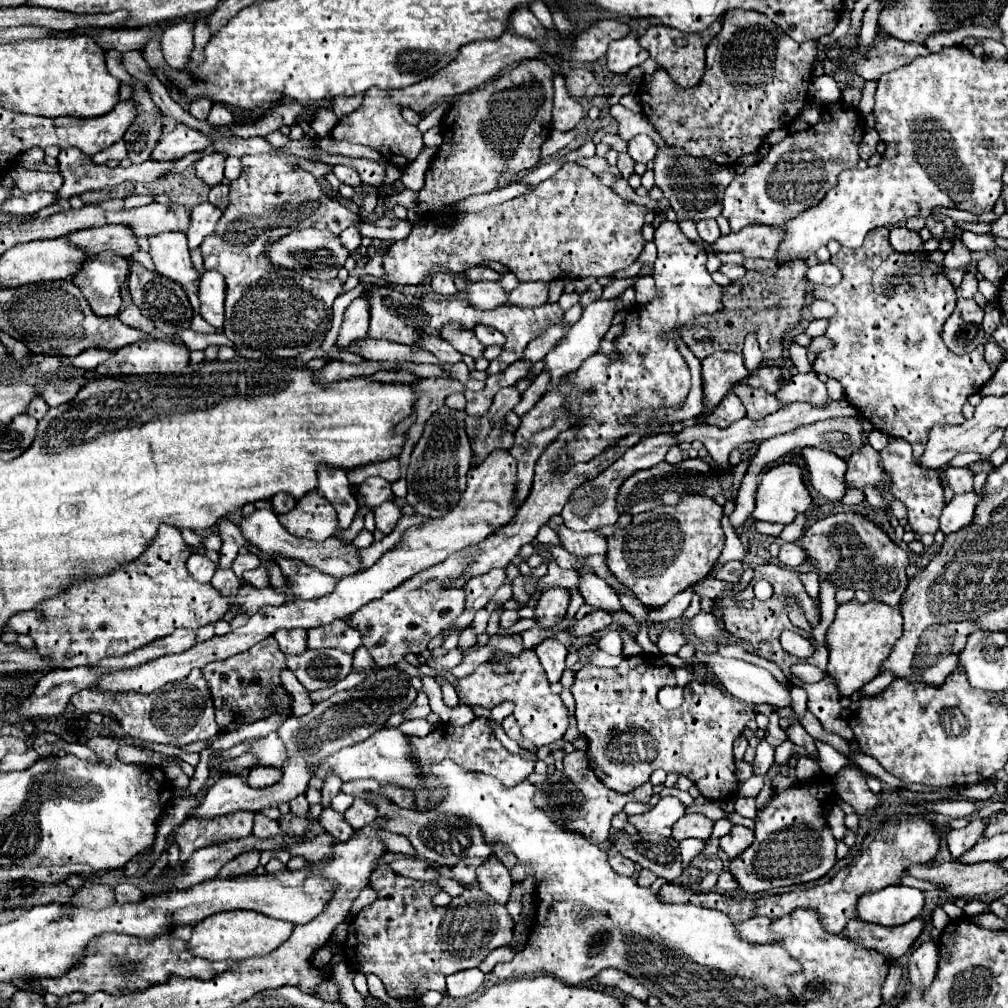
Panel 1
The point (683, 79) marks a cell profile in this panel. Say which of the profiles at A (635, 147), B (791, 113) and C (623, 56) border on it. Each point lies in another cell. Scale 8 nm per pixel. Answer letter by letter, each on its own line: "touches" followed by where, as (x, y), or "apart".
A: apart
B: touches (705, 64)
C: touches (642, 46)

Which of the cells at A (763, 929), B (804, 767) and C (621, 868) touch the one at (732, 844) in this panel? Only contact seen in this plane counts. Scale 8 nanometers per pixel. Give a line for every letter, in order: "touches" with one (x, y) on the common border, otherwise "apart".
A: apart
B: apart
C: apart

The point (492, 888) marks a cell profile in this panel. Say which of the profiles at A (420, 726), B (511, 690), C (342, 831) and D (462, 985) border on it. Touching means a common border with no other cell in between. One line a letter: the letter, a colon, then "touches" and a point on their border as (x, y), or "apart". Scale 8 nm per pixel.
A: apart
B: apart
C: apart
D: apart

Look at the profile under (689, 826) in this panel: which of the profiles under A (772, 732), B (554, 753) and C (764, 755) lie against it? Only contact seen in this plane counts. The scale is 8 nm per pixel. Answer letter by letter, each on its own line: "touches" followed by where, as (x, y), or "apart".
A: apart
B: apart
C: apart

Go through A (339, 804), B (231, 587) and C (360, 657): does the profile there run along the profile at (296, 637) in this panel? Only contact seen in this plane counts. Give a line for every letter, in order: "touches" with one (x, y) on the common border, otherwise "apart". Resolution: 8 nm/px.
A: apart
B: apart
C: apart

